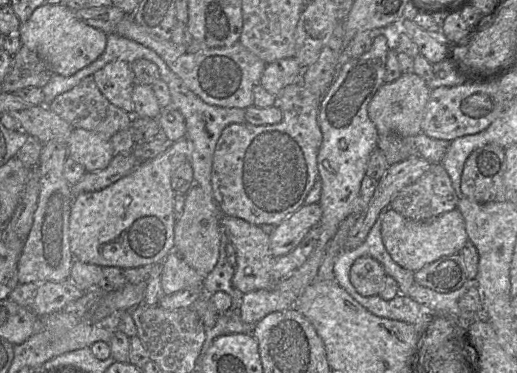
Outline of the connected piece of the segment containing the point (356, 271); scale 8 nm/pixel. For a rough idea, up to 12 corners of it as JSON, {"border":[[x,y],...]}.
{"border":[[357,258],[349,278],[362,296],[379,295],[386,273],[374,258]]}

